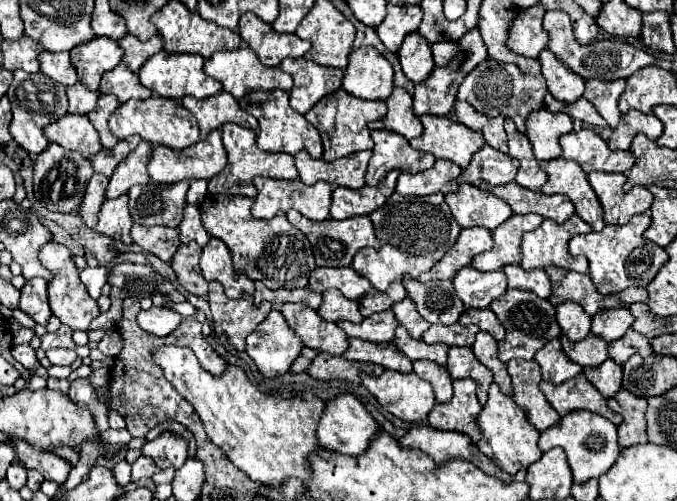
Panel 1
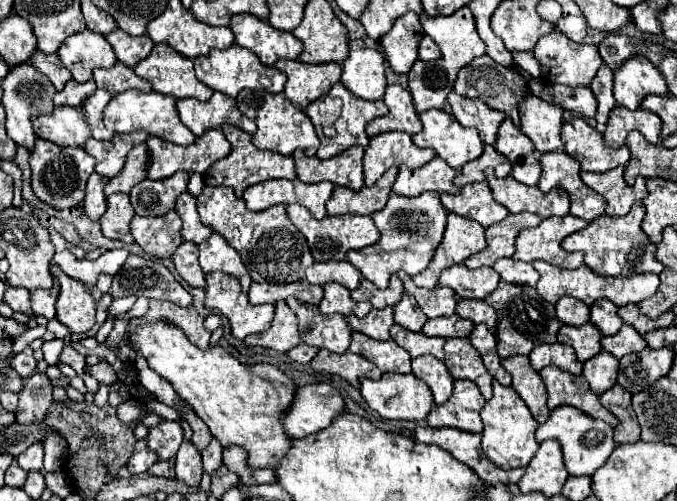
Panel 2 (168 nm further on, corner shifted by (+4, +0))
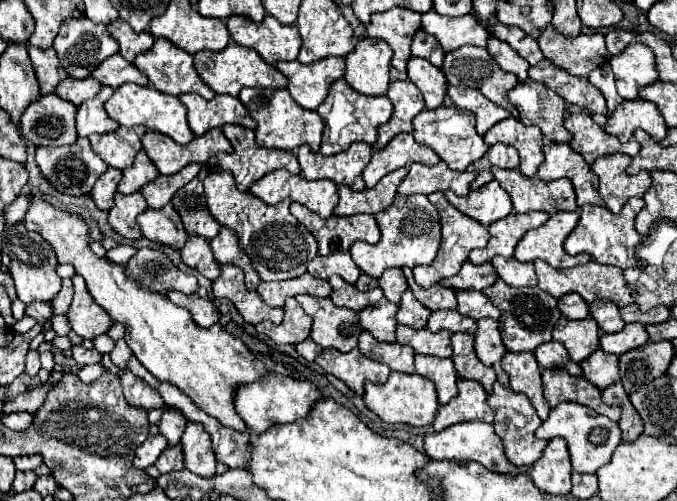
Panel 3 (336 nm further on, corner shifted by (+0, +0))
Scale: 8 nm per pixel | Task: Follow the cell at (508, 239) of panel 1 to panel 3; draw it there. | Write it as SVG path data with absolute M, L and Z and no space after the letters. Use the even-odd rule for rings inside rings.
M533 211L533 213L509 213L507 217L495 221L489 225L489 243L483 249L473 249L469 253L469 261L475 265L481 265L485 261L491 261L495 255L503 257L513 257L515 245L519 239L529 231L539 225L543 225L549 219L549 213L543 211Z

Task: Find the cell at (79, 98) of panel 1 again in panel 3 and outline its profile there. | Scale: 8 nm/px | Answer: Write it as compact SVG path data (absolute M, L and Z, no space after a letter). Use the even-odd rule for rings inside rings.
M67 77L65 81L61 81L57 85L57 95L65 101L71 101L73 105L81 105L87 99L93 99L97 95L97 91L101 89L101 83L97 83L97 79L87 77L87 79L73 79Z

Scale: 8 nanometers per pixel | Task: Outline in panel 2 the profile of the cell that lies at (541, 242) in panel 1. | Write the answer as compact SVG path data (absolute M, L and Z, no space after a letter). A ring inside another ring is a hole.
M565 215L565 217L549 217L543 219L537 227L525 229L517 241L515 241L515 255L513 259L517 261L535 261L543 259L547 263L553 263L557 267L565 269L577 269L583 265L583 255L581 253L567 253L561 247L561 241L583 229L587 223L579 217Z

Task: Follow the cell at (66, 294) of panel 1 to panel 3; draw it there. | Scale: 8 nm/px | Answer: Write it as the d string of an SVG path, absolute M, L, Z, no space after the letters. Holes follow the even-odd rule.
M75 275L73 283L75 283L75 297L73 297L71 309L67 313L67 317L71 321L71 329L79 337L93 341L95 337L99 337L99 335L109 331L109 327L113 325L113 319L89 295L81 275Z

